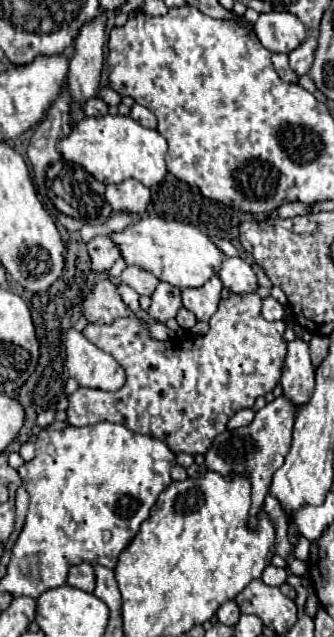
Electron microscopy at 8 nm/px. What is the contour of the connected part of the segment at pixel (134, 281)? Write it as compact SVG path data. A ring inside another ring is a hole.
M131 265L121 273L121 281L131 289L135 289L139 295L147 295L147 297L153 295L159 283L159 279L151 275L151 271L143 271L141 267L131 267Z

